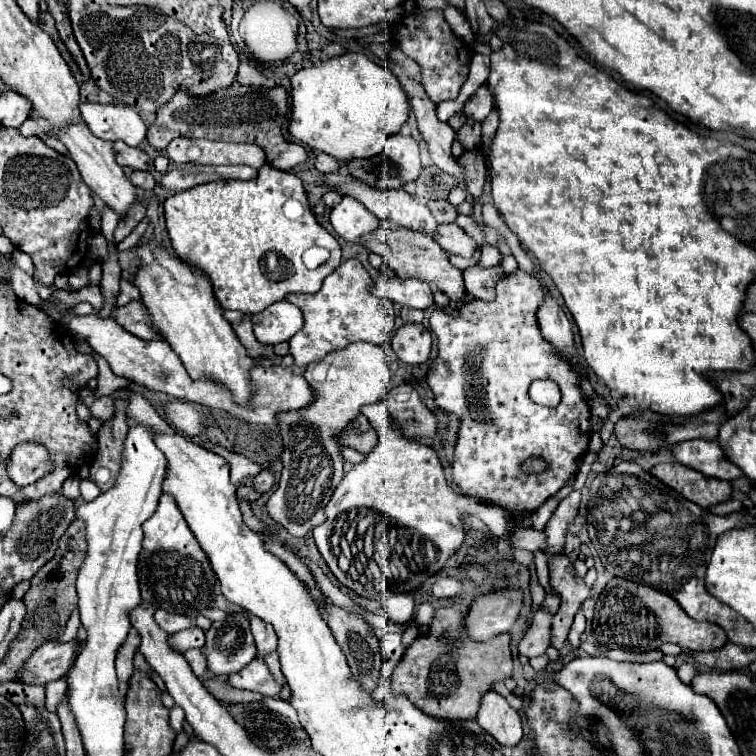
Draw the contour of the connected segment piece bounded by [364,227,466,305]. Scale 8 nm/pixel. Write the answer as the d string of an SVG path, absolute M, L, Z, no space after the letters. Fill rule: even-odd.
M386 227L386 229L376 229L376 233L370 233L370 237L366 237L366 249L380 253L384 257L384 261L388 263L388 267L392 267L392 271L396 273L396 277L400 279L420 279L428 285L436 285L452 303L462 305L466 301L466 289L464 289L464 275L460 269L456 269L446 251L432 239L426 237L422 233L410 231L410 229L402 229L402 227Z

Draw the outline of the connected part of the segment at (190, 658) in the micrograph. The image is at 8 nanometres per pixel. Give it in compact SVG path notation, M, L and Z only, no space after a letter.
M190 649L184 653L184 659L190 663L192 671L196 677L202 677L206 673L206 657L202 653L202 649Z

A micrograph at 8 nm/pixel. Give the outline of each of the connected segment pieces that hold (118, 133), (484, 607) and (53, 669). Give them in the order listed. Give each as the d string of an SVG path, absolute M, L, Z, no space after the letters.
M82 103L80 113L90 131L104 141L120 139L130 147L138 147L146 139L146 123L128 105Z
M504 587L476 599L476 607L466 617L468 633L476 641L488 641L500 633L508 633L518 621L524 595L518 587Z
M78 641L68 643L46 643L34 651L34 657L26 661L26 673L22 681L30 685L46 685L50 681L66 677L70 665L74 663L78 651Z

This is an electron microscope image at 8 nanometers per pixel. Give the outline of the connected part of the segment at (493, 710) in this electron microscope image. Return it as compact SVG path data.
M488 691L482 697L478 723L486 729L500 745L518 745L522 741L522 719L508 705L508 701L496 691Z

